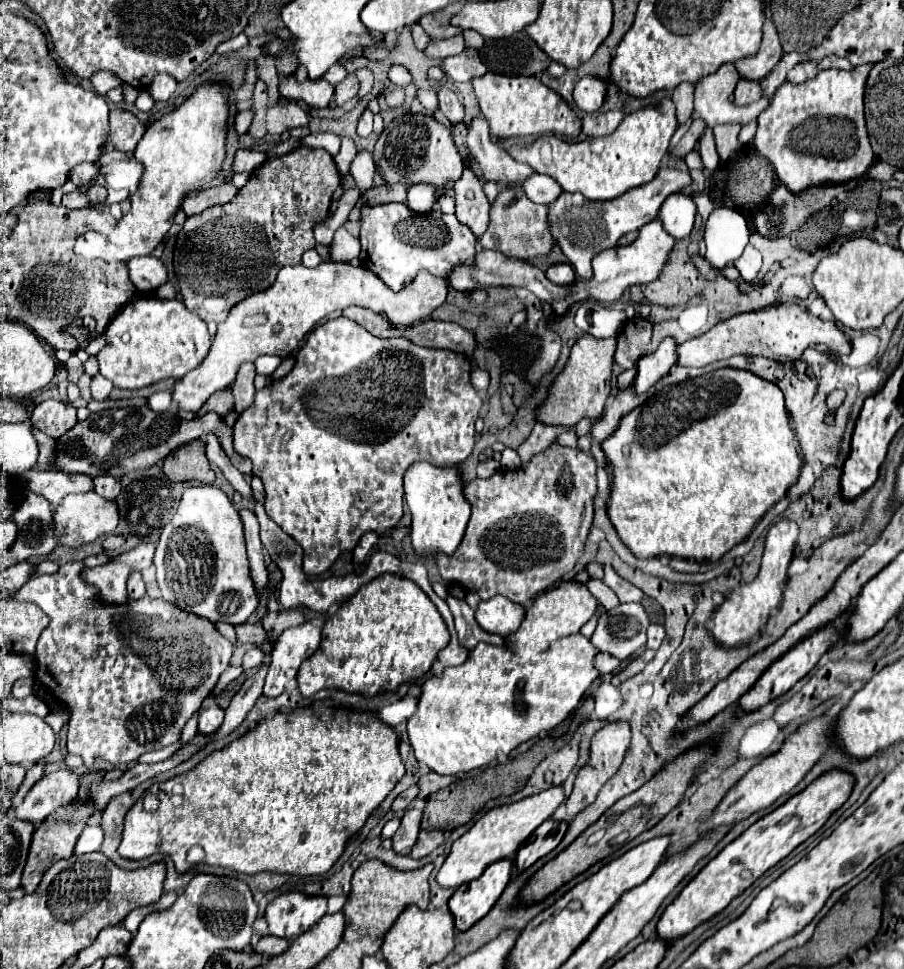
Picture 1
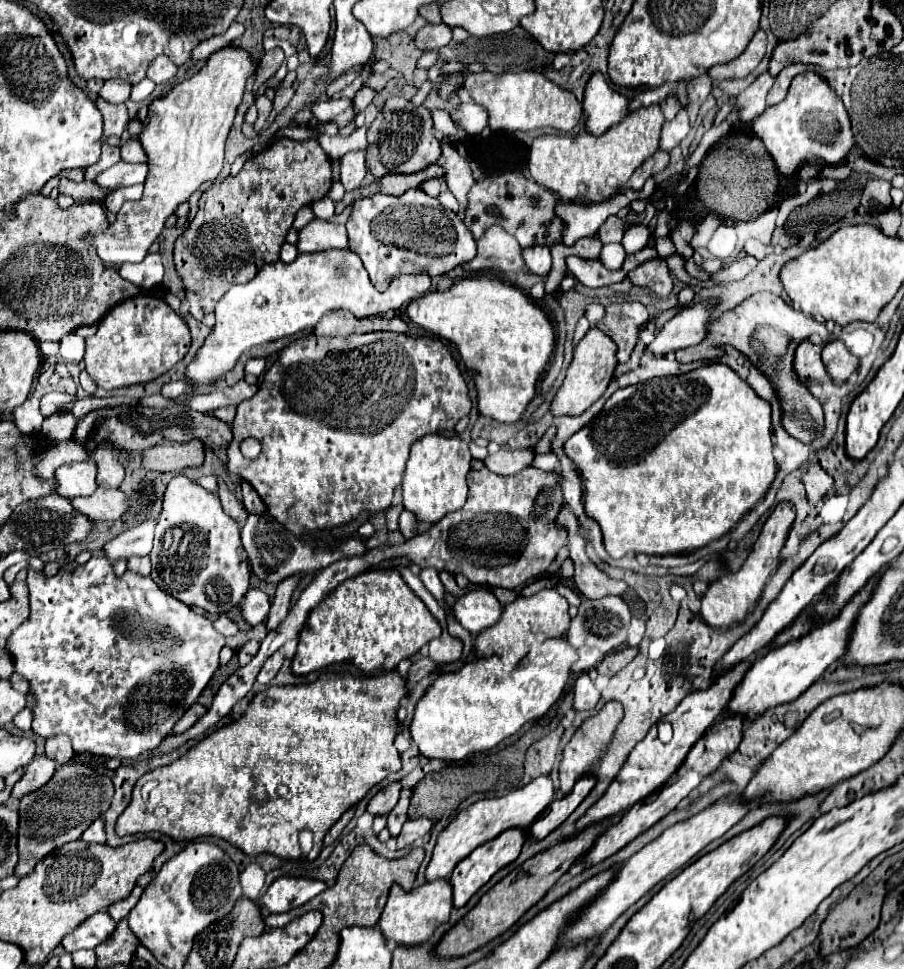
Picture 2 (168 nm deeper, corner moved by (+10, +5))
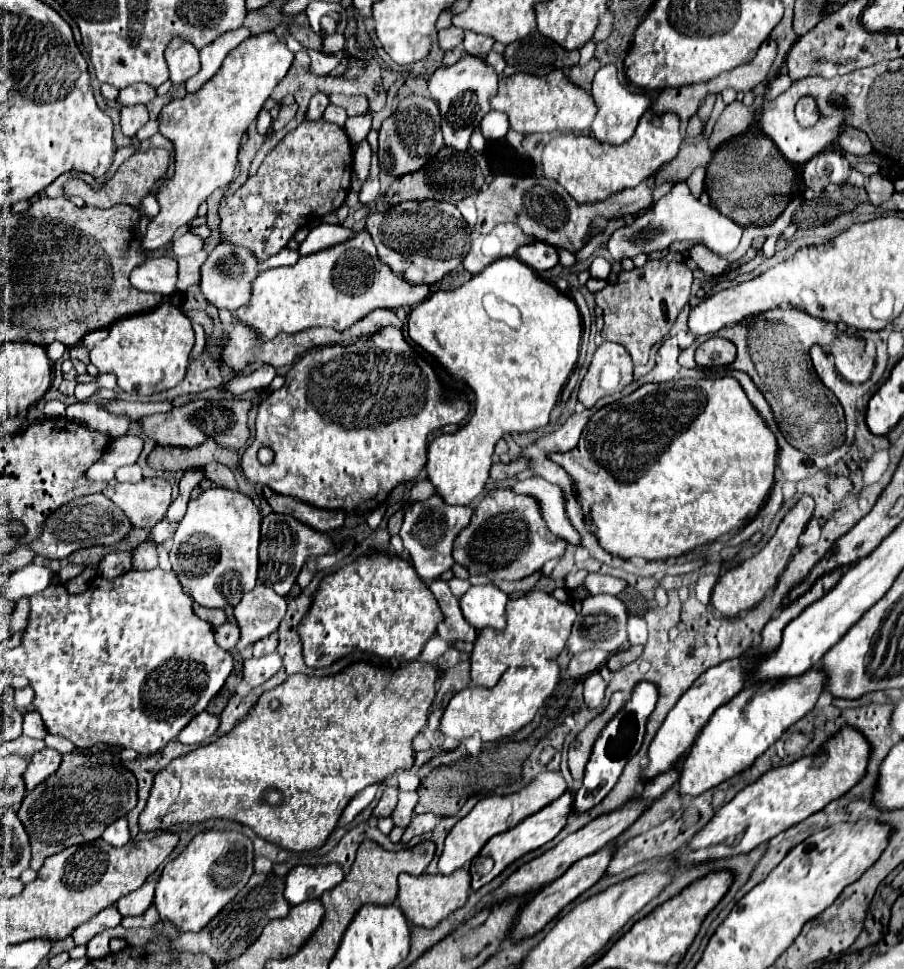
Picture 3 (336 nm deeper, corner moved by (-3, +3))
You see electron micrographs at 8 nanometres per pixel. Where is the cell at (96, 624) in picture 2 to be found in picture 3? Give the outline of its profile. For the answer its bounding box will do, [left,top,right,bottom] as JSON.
[11,569,233,755]

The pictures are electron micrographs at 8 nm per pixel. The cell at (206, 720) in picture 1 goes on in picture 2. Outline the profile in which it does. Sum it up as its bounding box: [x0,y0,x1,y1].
[174,703,206,733]

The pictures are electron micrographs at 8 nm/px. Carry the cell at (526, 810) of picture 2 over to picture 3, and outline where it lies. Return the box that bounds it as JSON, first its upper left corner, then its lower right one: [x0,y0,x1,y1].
[439,773,567,875]

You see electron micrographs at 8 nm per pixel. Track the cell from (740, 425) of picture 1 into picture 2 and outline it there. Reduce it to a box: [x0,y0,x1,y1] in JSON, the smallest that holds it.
[564,363,776,559]

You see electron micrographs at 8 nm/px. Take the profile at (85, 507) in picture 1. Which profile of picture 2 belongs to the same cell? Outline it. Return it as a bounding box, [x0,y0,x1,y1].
[72,487,124,521]

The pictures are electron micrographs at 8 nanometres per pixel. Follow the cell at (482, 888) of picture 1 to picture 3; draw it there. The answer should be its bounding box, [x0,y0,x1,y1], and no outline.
[471,789,573,891]

